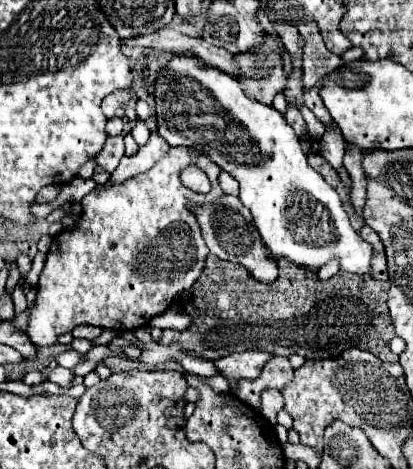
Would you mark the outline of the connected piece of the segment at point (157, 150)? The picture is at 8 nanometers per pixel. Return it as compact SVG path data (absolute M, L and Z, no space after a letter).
M151 132L149 142L145 146L141 146L135 156L131 156L131 158L123 156L119 168L111 174L110 182L97 185L96 189L110 188L115 184L121 184L131 176L137 176L137 174L149 170L163 154L167 154L167 150L169 150L169 144L157 132Z

